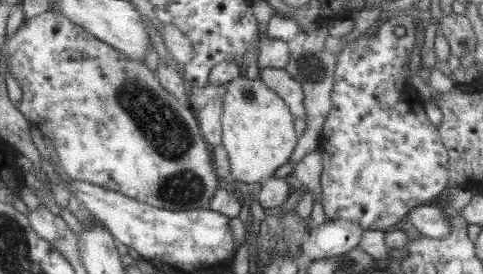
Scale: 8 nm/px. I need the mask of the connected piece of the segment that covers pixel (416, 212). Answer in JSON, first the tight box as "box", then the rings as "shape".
{"box":[407,203,451,237],"shape":[[[434,203],[415,205],[407,213],[410,222],[424,237],[448,237],[451,227],[449,217]]]}

